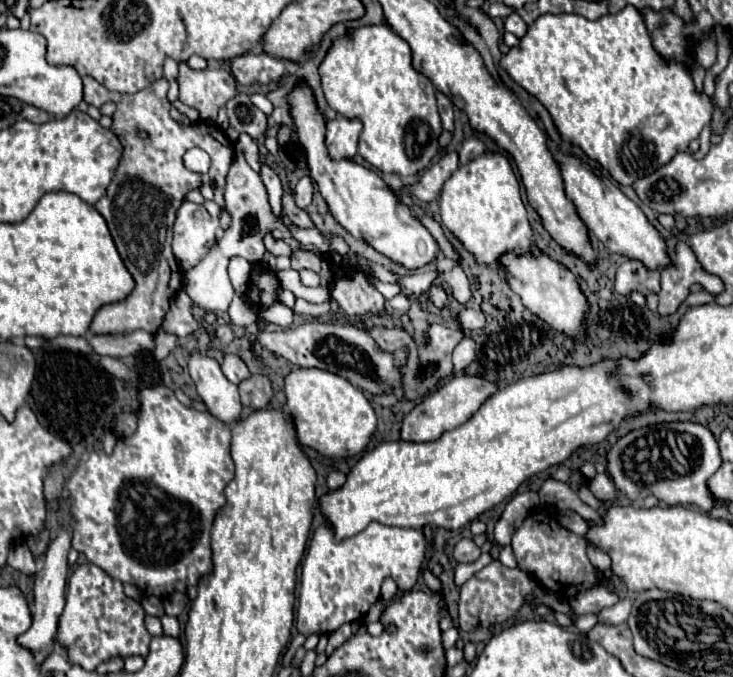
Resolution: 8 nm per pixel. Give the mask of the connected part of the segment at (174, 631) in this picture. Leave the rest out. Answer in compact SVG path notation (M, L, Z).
M165 614L165 616L161 618L161 624L163 624L163 632L165 632L167 636L179 638L179 622L177 622L177 618Z

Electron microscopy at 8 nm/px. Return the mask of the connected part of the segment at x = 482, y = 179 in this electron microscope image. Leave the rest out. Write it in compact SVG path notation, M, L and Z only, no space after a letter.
M483 154L461 166L445 184L439 198L443 226L473 254L477 264L487 264L505 278L501 256L513 252L517 256L533 252L535 234L527 220L527 212L519 194L519 182L511 164L501 154Z

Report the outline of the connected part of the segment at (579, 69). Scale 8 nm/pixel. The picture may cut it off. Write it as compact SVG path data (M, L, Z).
M625 6L621 12L605 14L593 22L577 14L545 14L529 26L519 42L519 52L511 48L499 64L549 110L565 142L579 146L623 186L631 186L641 176L653 174L677 152L685 152L689 142L699 138L713 114L713 102L695 90L687 68L677 62L661 62L647 34L643 16L635 6Z

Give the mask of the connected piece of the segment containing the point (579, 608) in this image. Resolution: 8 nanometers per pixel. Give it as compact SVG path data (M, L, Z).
M605 586L591 588L589 592L579 592L571 600L571 608L575 612L573 618L583 616L583 614L599 614L603 608L609 608L609 606L617 604L617 600L619 600L619 596L611 590L607 590Z

